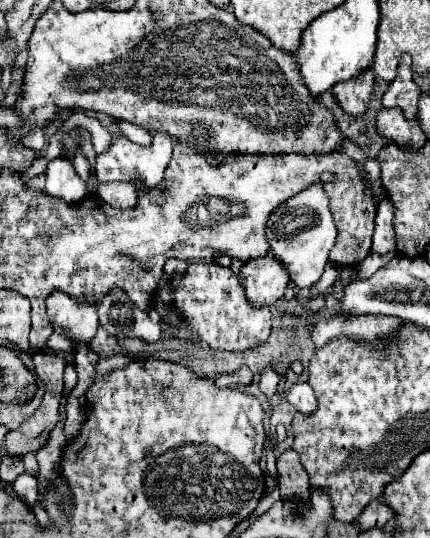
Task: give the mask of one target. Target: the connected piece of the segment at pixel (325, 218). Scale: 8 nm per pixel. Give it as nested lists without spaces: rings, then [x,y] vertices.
[[[313,184],[307,190],[291,196],[279,208],[275,208],[275,214],[271,214],[267,220],[269,254],[287,268],[289,278],[299,288],[309,288],[321,278],[329,260],[329,250],[335,246],[335,236],[337,230],[329,212],[329,198],[323,184]]]

